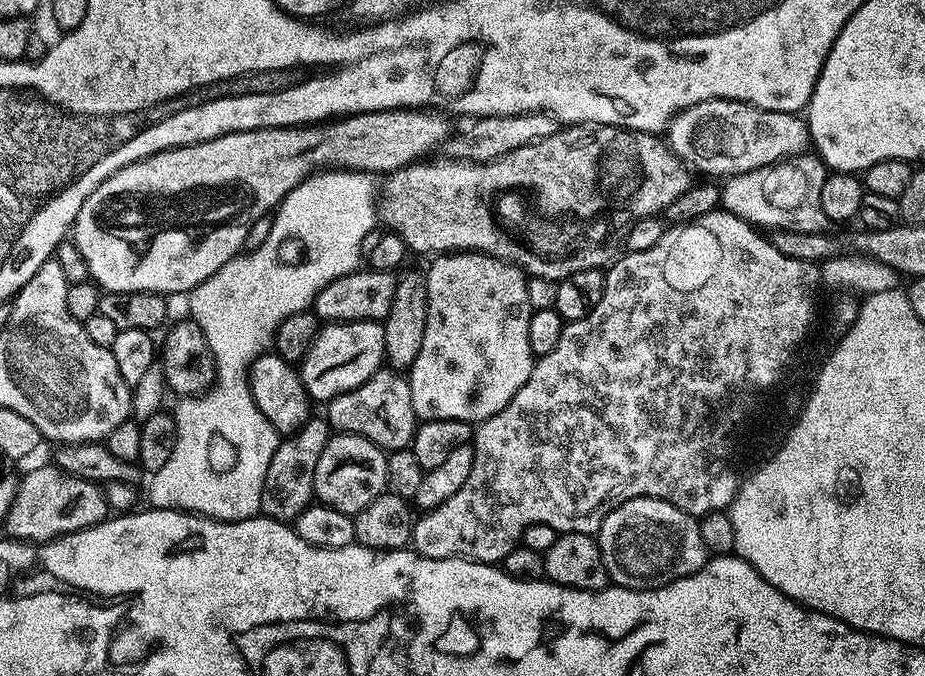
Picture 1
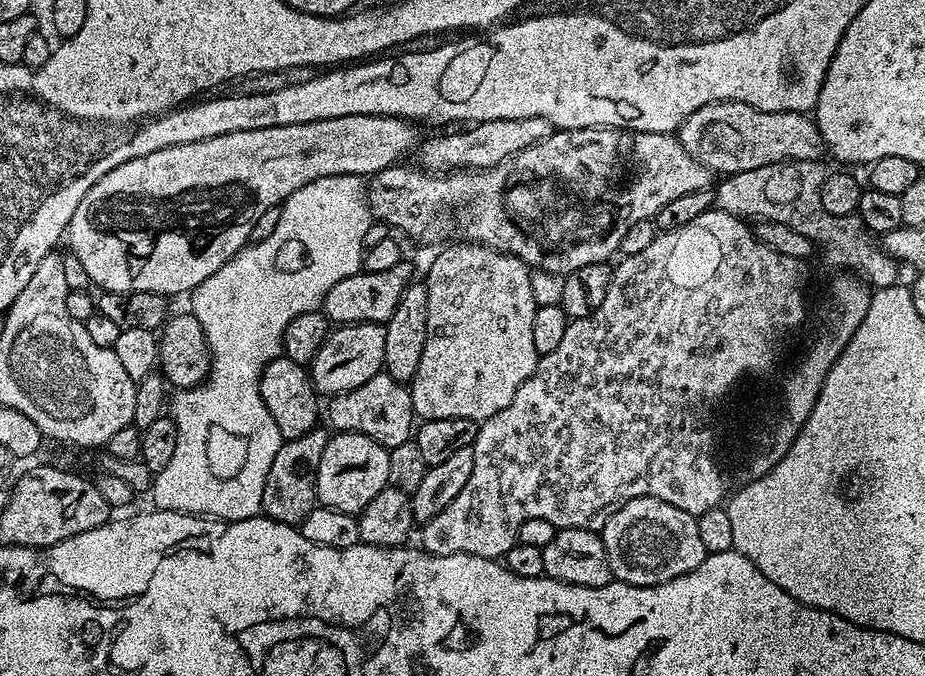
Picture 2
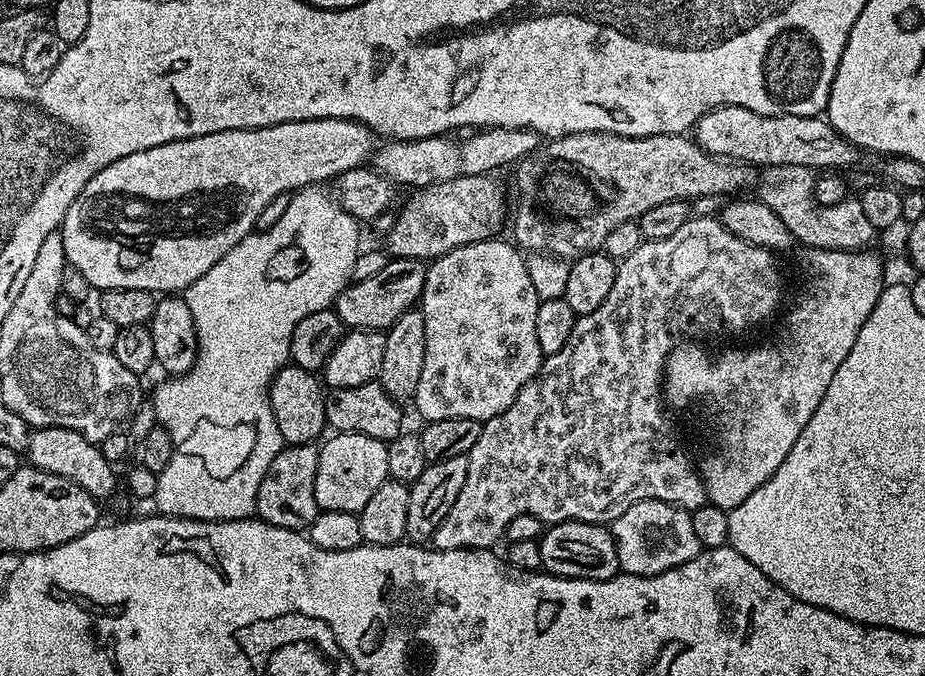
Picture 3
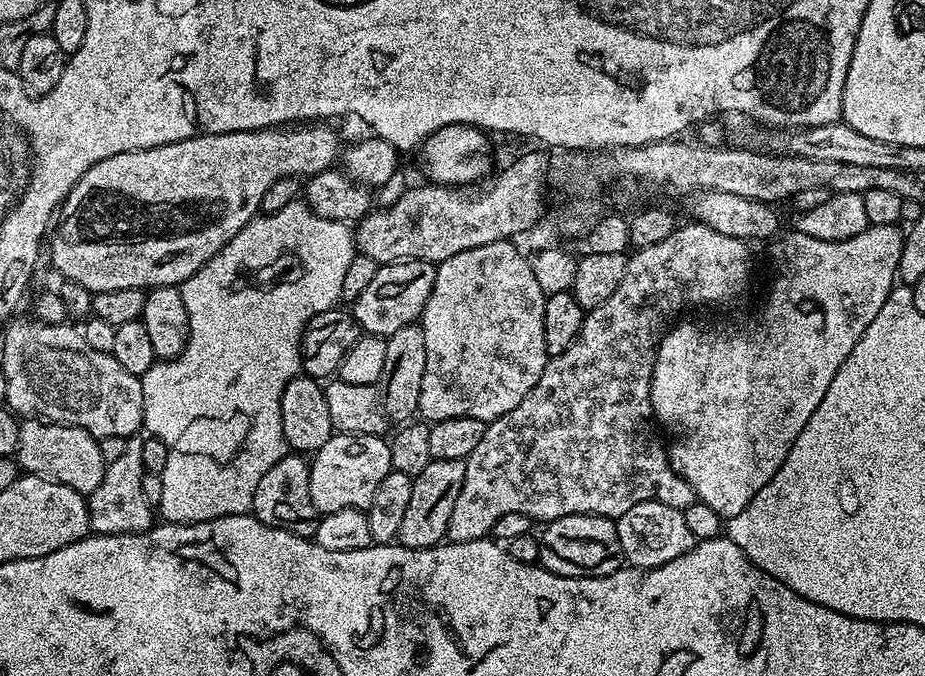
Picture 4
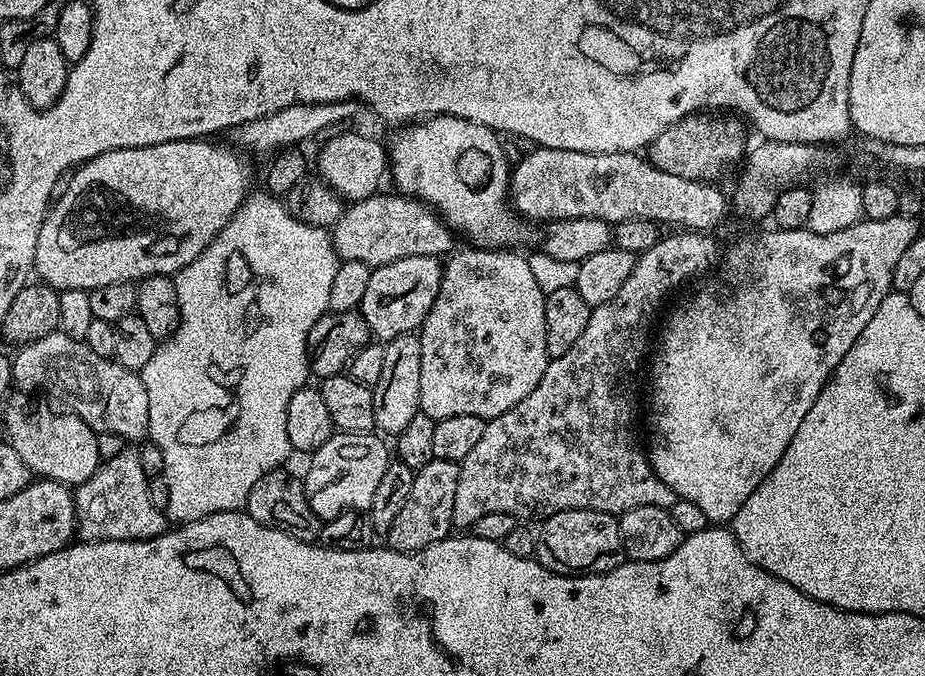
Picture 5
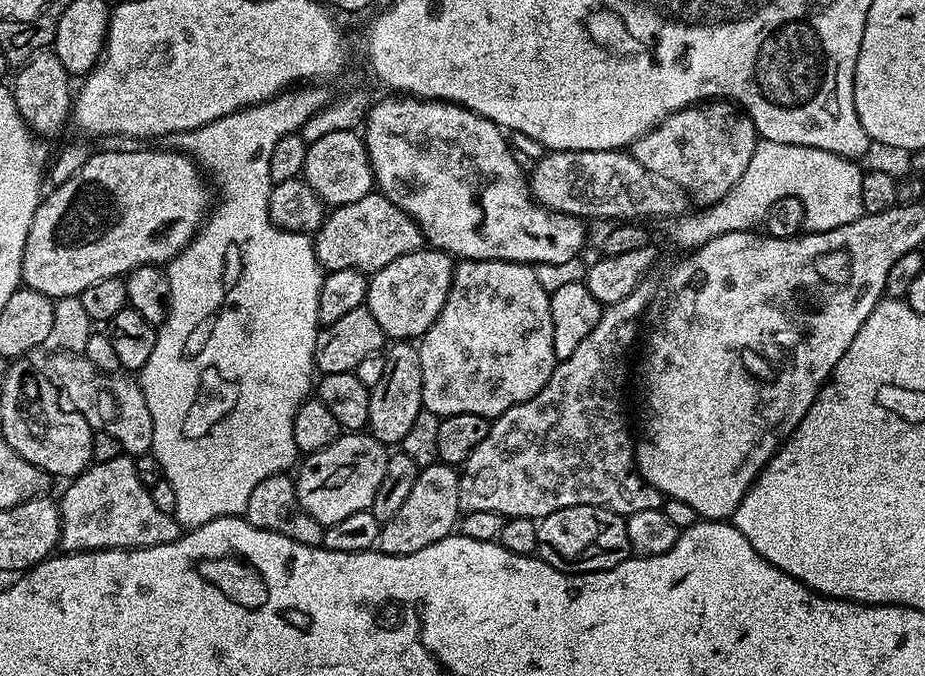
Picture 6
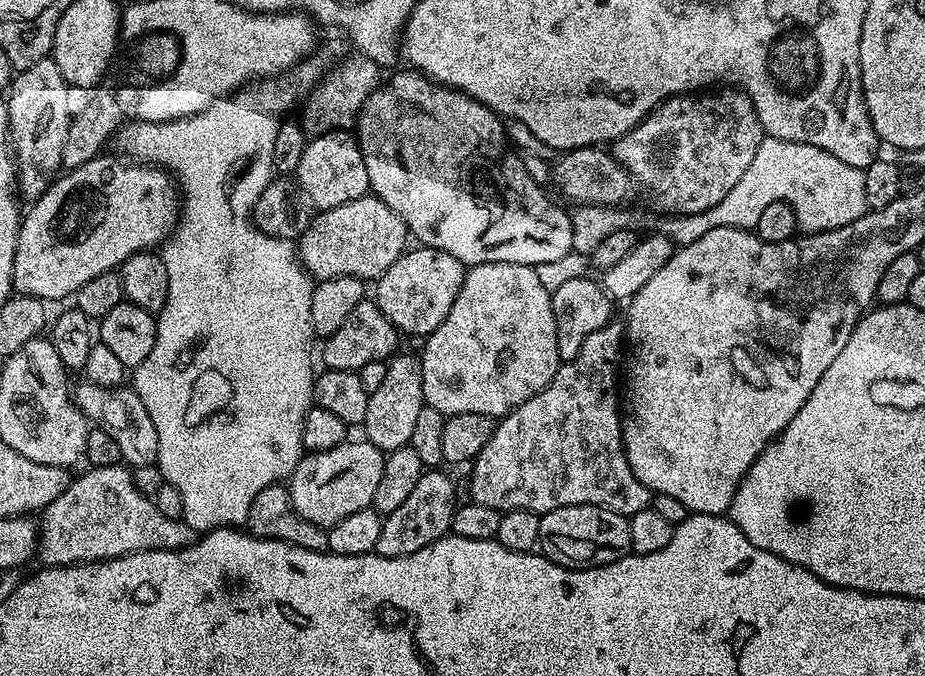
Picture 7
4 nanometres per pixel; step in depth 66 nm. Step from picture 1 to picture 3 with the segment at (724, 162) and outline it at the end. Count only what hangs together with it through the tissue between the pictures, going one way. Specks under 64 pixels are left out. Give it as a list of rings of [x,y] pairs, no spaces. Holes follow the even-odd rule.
[[[722,106],[707,112],[694,125],[694,139],[710,156],[753,166],[789,164],[811,170],[844,170],[840,168],[856,164],[862,157],[861,149],[849,144],[820,116],[763,116],[742,106]]]

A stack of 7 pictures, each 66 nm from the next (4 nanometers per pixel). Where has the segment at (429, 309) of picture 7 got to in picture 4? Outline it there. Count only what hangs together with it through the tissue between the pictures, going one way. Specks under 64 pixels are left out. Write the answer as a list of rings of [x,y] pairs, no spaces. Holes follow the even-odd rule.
[[[399,260],[396,264],[377,267],[370,286],[366,286],[351,305],[352,317],[367,335],[386,338],[394,334],[394,330],[402,330],[402,326],[417,323],[424,315],[435,277],[436,265],[425,260]]]

